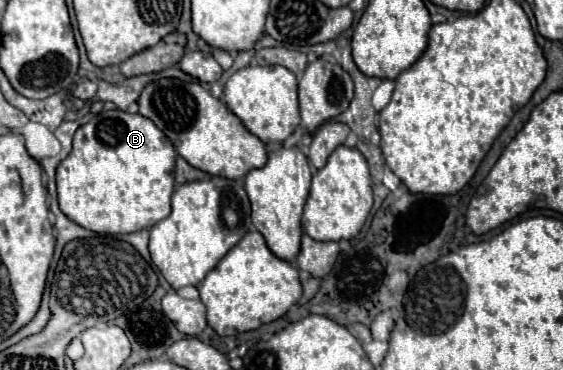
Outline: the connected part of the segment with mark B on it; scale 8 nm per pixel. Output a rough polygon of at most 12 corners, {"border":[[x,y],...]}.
{"border":[[103,110],[57,166],[61,212],[97,234],[169,216],[177,152]]}

